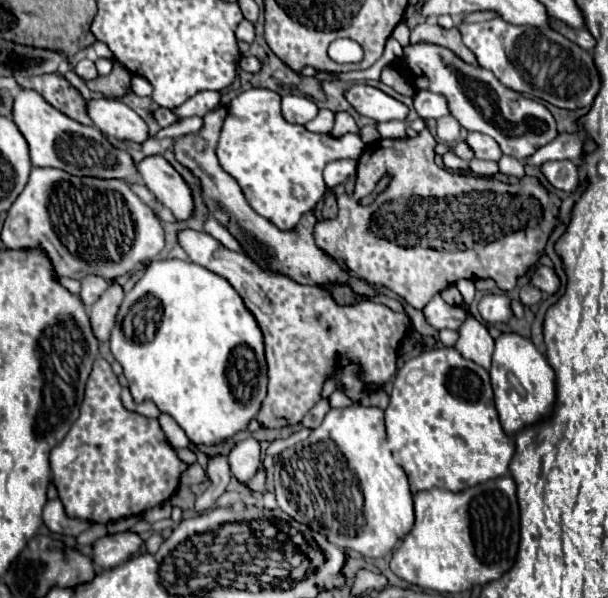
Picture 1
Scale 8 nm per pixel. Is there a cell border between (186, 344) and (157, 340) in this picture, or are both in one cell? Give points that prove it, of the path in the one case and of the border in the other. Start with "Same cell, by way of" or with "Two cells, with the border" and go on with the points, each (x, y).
Same cell, by way of (172, 350)

